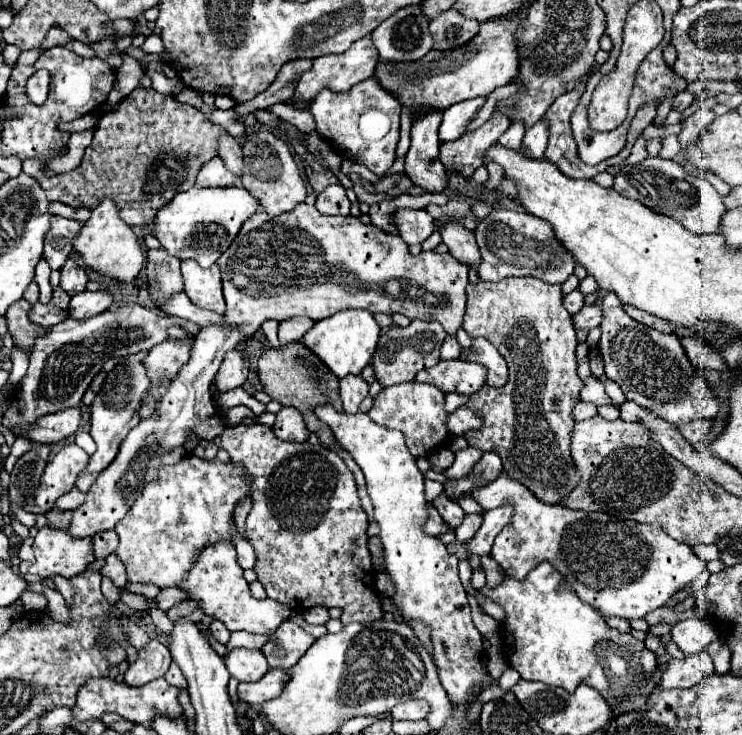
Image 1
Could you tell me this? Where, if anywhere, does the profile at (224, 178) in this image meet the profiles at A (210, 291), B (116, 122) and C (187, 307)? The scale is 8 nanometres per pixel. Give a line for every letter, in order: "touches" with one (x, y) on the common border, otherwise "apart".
A: apart
B: touches (202, 166)
C: apart

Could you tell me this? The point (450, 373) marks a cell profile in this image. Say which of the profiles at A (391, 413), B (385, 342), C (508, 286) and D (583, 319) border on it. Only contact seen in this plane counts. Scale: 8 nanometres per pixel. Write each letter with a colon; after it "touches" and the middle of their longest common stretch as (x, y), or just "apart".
A: touches (431, 384)
B: touches (425, 369)
C: touches (477, 390)
D: apart

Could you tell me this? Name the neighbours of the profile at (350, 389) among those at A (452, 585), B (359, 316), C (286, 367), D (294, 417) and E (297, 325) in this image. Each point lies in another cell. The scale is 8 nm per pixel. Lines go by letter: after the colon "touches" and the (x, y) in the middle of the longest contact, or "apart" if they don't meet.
A: touches (350, 413)
B: touches (349, 374)
C: touches (339, 396)
D: apart
E: apart

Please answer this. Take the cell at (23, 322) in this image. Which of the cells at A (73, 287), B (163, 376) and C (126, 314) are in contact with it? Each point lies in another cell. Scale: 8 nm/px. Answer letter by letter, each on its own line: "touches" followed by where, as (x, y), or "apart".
A: apart
B: apart
C: touches (36, 339)

